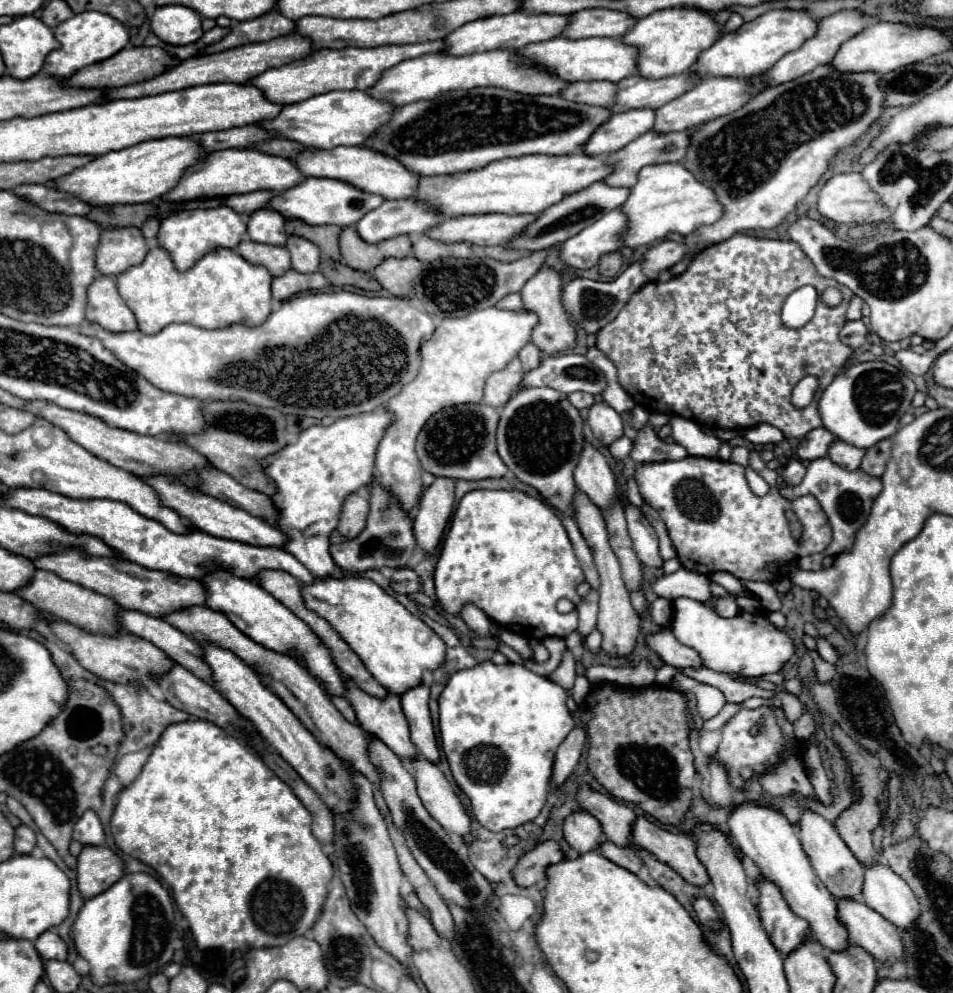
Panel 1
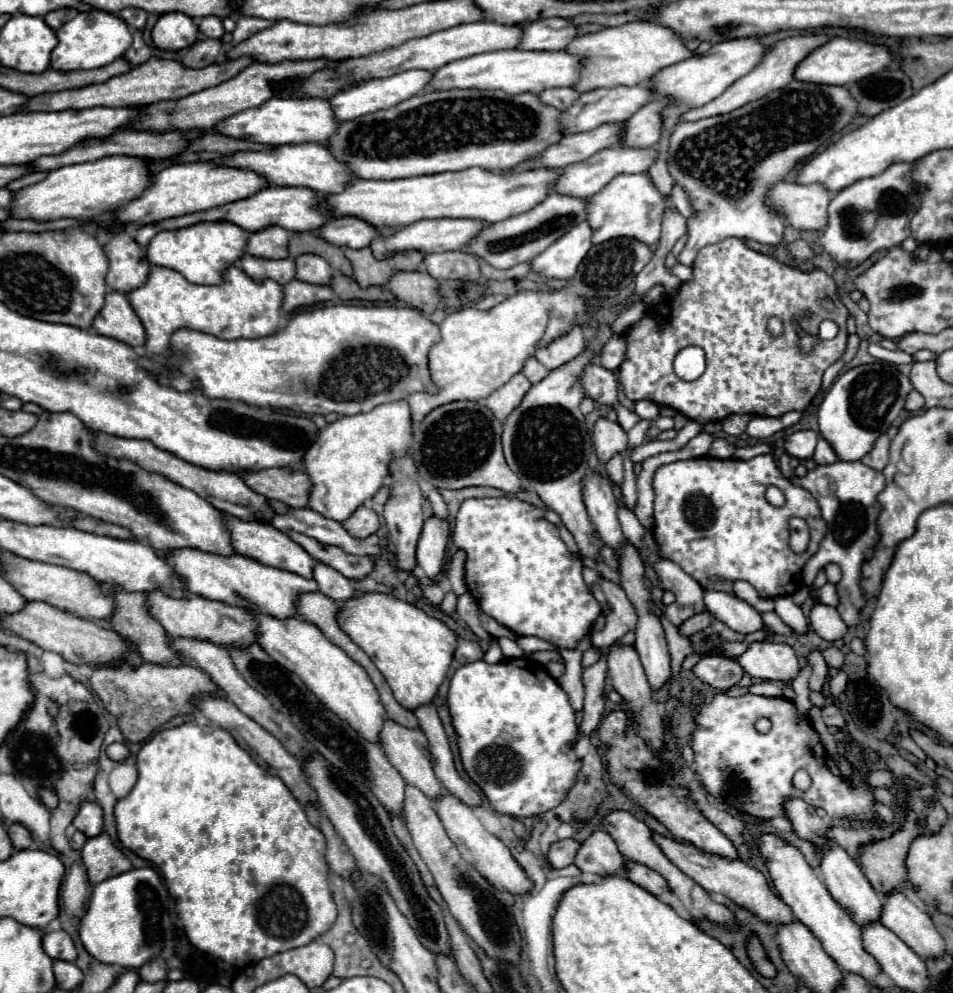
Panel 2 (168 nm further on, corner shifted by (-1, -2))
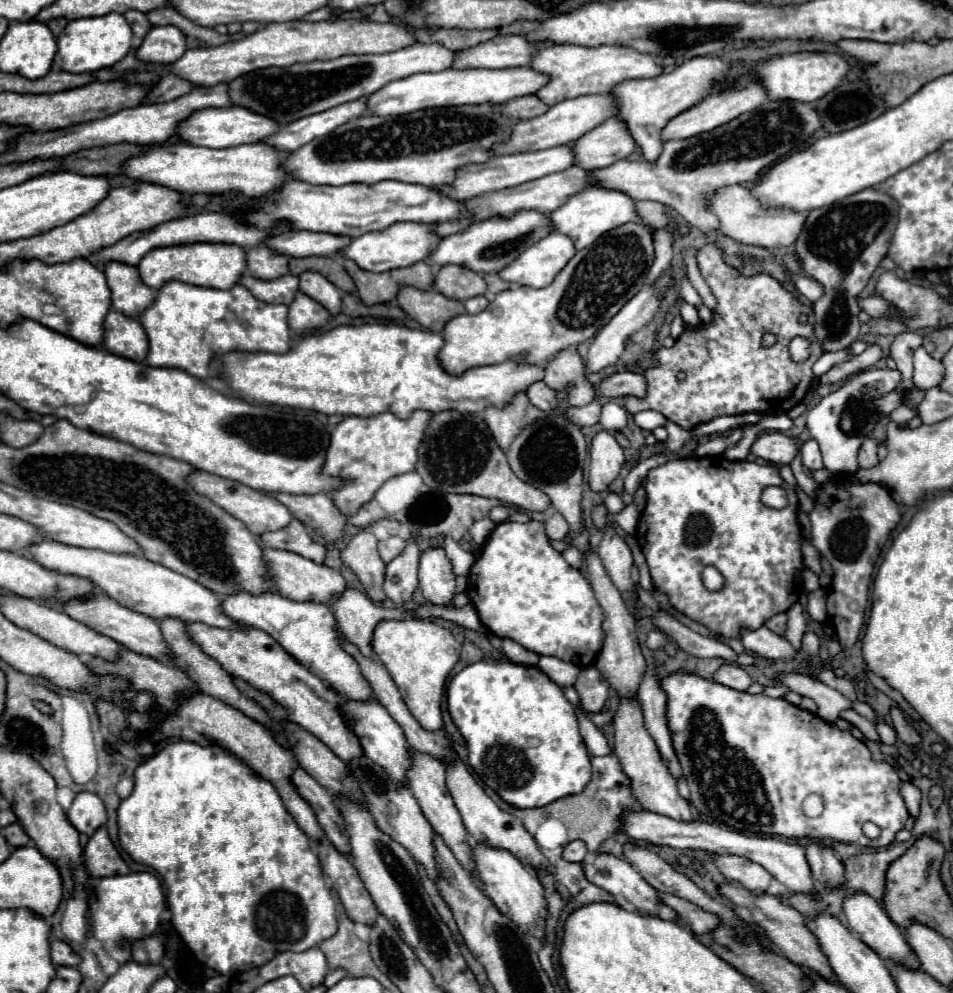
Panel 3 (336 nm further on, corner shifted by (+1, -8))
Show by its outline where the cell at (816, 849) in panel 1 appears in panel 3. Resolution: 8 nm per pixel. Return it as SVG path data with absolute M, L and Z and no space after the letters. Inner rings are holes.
M856 891L856 893L848 895L848 897L844 897L842 919L882 959L888 959L888 961L894 961L894 963L902 963L902 965L908 965L912 969L920 967L916 957L914 957L914 953L912 953L912 949L908 947L908 943L906 943L906 939L902 935L902 929L896 923L892 923L892 919L884 913L882 905L876 899L872 899L870 895L866 895L864 891Z

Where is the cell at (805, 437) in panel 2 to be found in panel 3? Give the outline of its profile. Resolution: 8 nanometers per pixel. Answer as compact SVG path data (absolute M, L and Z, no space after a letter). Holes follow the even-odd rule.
M772 431L772 433L764 433L762 437L758 437L750 451L756 457L766 459L768 463L790 465L792 459L800 453L800 443L778 431Z

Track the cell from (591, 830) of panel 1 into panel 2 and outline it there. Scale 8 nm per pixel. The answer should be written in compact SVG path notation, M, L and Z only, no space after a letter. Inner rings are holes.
M596 831L582 843L574 865L584 873L596 873L600 877L616 875L618 871L624 875L626 857L606 831Z

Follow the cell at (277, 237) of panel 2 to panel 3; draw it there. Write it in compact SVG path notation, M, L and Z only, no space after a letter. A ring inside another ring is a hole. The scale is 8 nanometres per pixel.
M258 245L248 251L248 271L258 279L276 279L288 273L288 255L282 255L268 245Z

